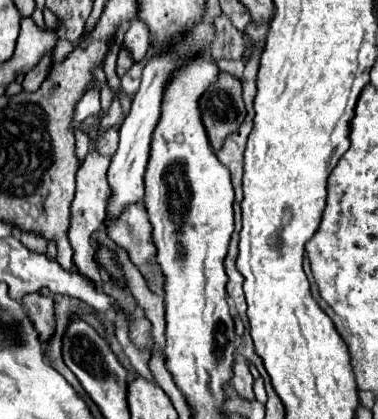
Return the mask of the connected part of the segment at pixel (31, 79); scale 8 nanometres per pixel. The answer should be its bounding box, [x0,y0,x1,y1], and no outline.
[25,48,53,90]

